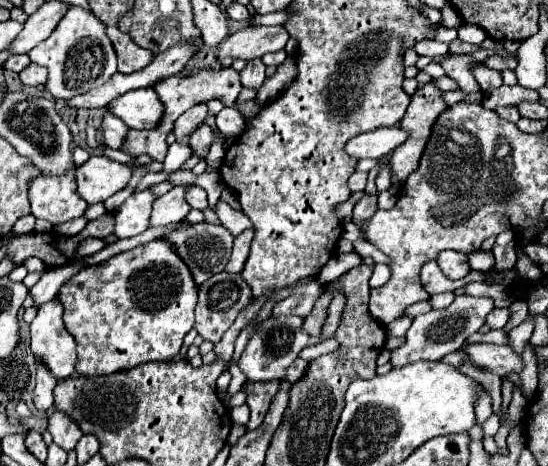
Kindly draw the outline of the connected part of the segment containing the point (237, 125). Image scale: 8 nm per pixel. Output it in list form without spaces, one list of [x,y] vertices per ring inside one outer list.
[[[224,107],[216,115],[216,127],[226,137],[238,137],[246,129],[246,119],[234,107]]]

